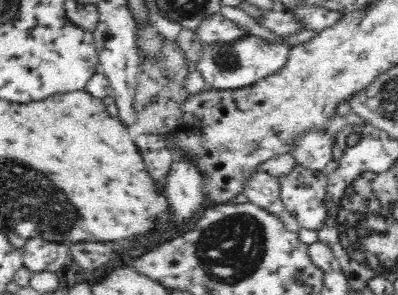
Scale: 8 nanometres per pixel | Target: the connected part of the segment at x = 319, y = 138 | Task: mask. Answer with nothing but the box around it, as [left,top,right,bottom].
[291,131,335,172]

